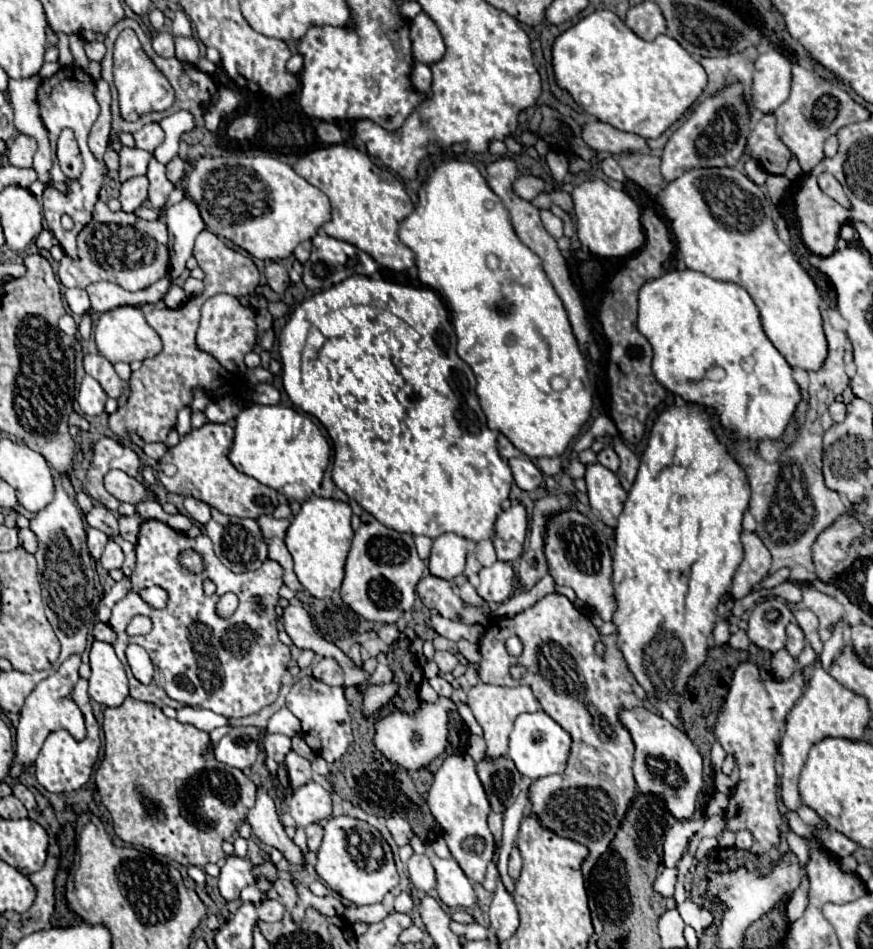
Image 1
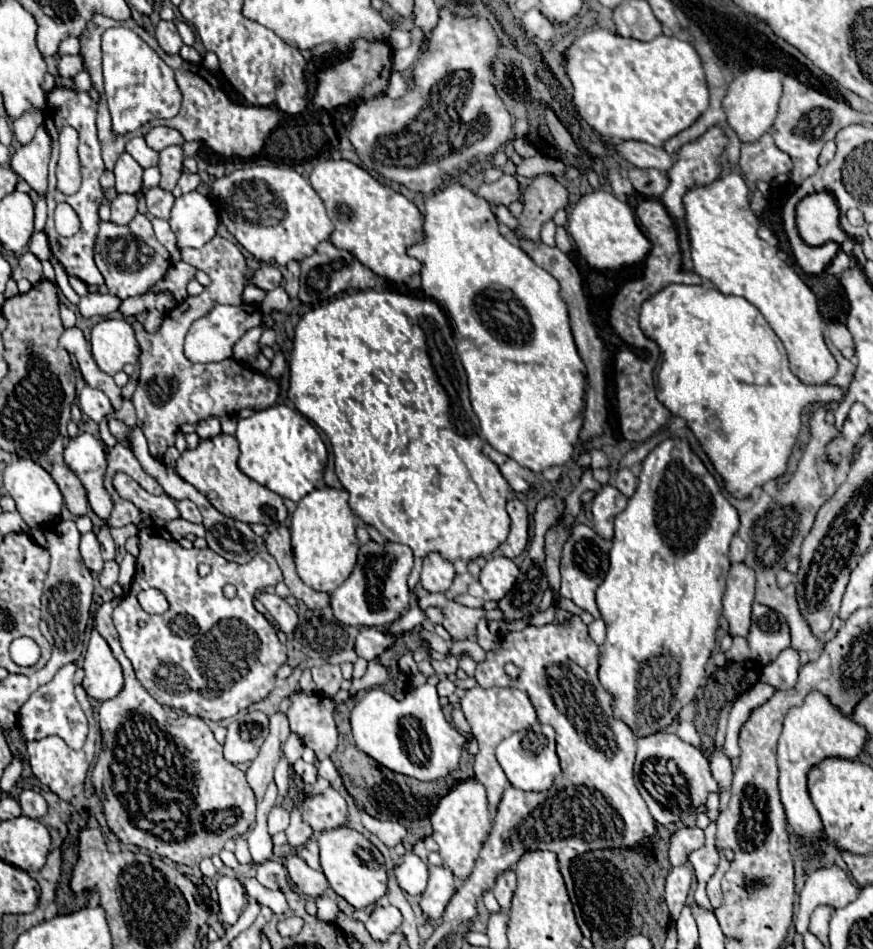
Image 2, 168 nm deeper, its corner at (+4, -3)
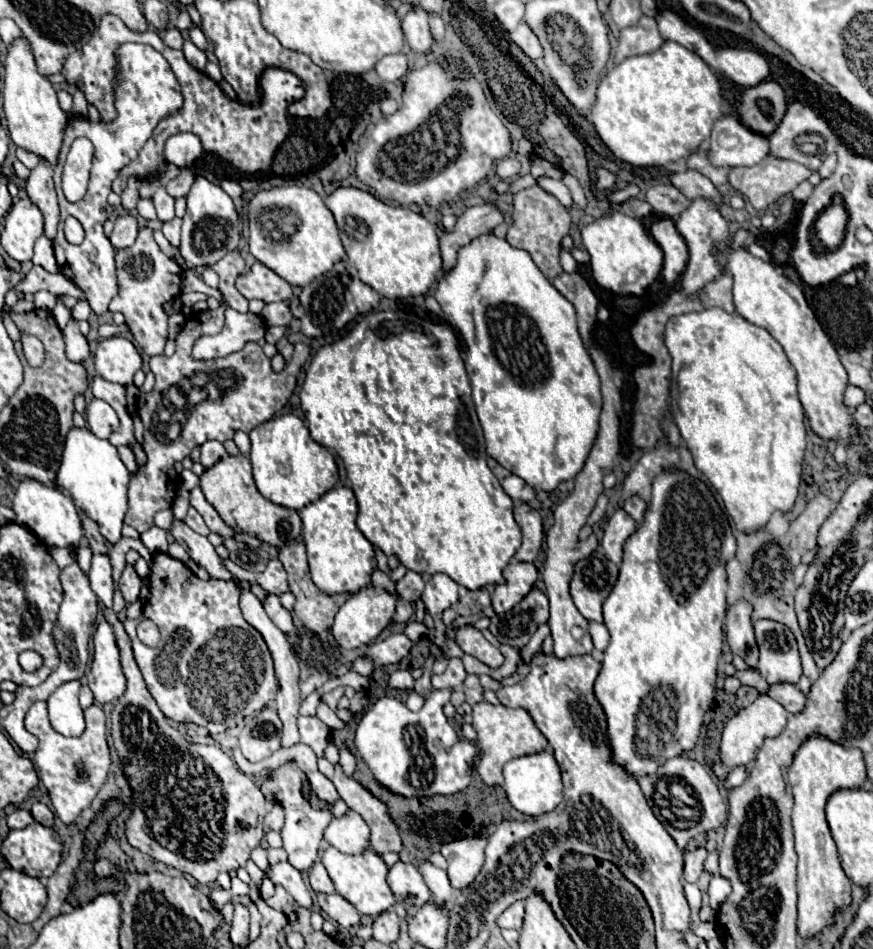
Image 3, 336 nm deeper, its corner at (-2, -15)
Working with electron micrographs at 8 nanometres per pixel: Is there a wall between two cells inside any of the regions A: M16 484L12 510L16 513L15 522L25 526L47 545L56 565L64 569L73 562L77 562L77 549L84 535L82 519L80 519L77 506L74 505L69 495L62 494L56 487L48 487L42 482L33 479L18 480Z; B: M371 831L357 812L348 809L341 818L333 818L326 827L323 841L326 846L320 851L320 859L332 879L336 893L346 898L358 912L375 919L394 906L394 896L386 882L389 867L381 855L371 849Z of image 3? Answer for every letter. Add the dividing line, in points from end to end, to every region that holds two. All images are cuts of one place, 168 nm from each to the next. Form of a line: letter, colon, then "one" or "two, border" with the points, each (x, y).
A: two, border (49, 548), (51, 546), (66, 547), (73, 548), (76, 551)
B: two, border (326, 845), (329, 844), (344, 853), (352, 854), (359, 854), (366, 848), (369, 848)

